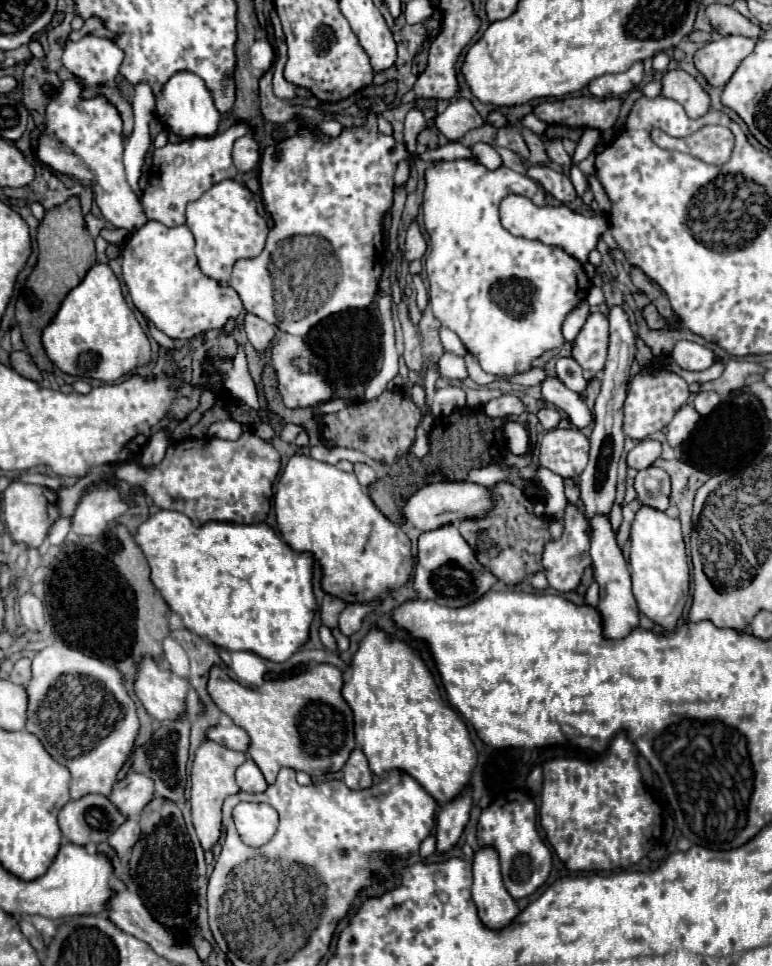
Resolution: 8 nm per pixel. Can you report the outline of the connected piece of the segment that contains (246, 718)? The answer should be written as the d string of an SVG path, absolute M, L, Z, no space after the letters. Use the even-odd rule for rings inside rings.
M318 664L312 670L306 670L290 678L268 680L258 688L244 688L242 684L232 680L222 668L212 668L208 678L208 694L212 702L224 714L228 714L236 726L246 730L246 734L250 736L250 748L246 750L246 756L258 764L268 784L274 784L280 768L304 770L310 776L322 776L328 772L338 772L346 764L352 752L354 738L352 738L350 706L342 698L340 690L342 690L342 672L330 664Z

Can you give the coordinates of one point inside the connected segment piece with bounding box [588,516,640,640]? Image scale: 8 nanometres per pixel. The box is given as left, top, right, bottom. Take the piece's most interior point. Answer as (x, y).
(617, 605)

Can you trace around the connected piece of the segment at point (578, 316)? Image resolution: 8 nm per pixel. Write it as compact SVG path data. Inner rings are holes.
M582 302L582 304L578 304L578 308L574 308L574 312L570 312L570 316L566 316L566 320L562 324L562 336L566 342L572 342L576 338L576 334L584 326L588 314L590 314L588 302Z

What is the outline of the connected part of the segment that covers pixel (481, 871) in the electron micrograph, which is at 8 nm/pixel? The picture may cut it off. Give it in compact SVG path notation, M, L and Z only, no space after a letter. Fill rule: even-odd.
M478 848L472 860L472 874L472 898L478 906L480 920L494 930L508 926L518 916L520 908L502 884L496 848Z

